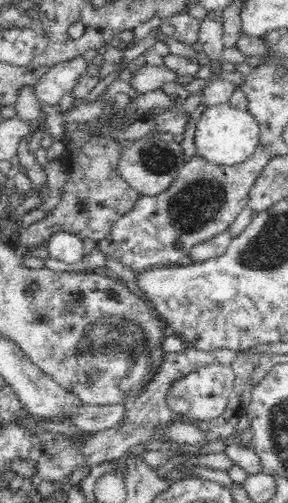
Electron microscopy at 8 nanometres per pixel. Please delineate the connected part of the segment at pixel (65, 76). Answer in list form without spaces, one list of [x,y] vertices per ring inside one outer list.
[[[81,56],[58,63],[36,86],[38,98],[50,106],[59,104],[64,95],[73,92],[79,80],[87,75],[89,64]]]

